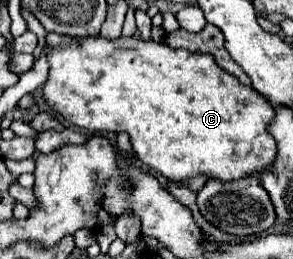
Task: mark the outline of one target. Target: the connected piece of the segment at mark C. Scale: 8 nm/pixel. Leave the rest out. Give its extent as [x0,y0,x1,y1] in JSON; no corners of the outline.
[44,37,276,181]

